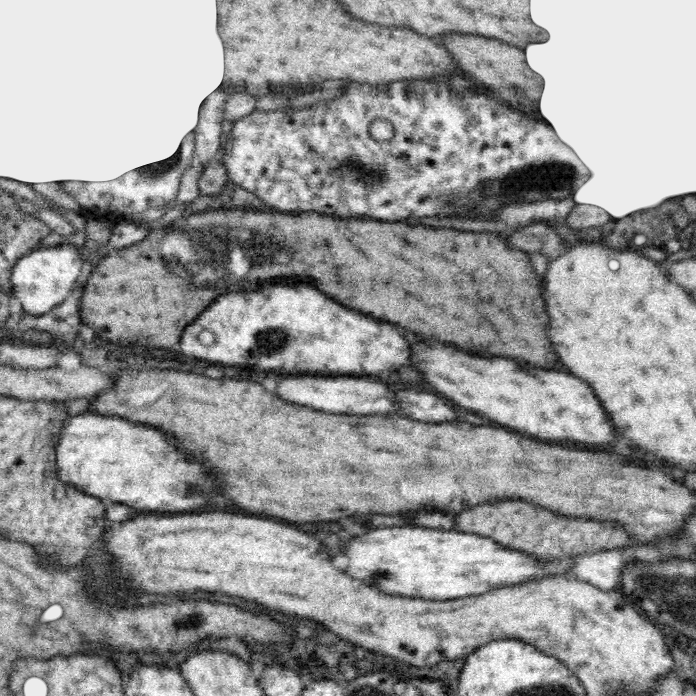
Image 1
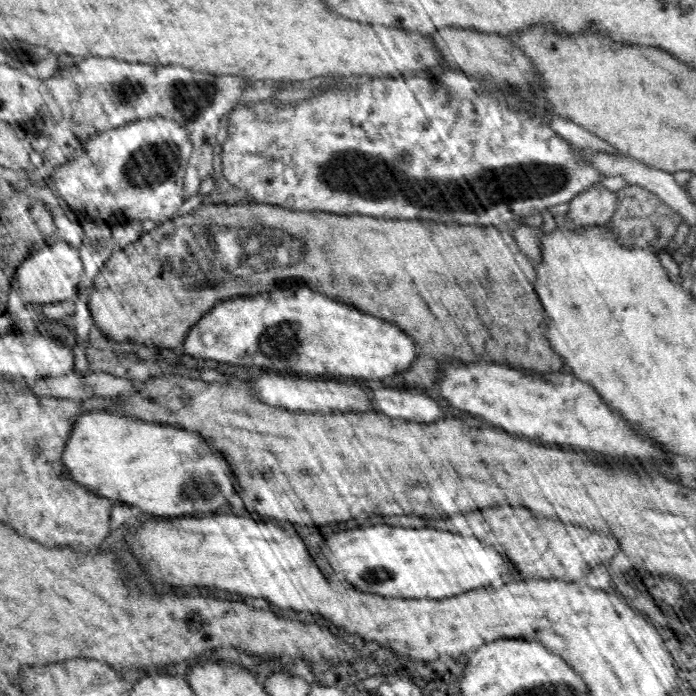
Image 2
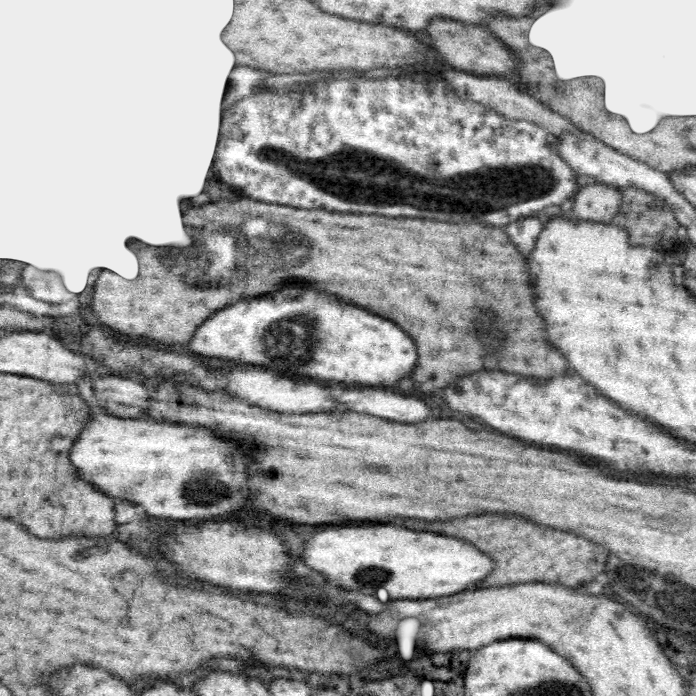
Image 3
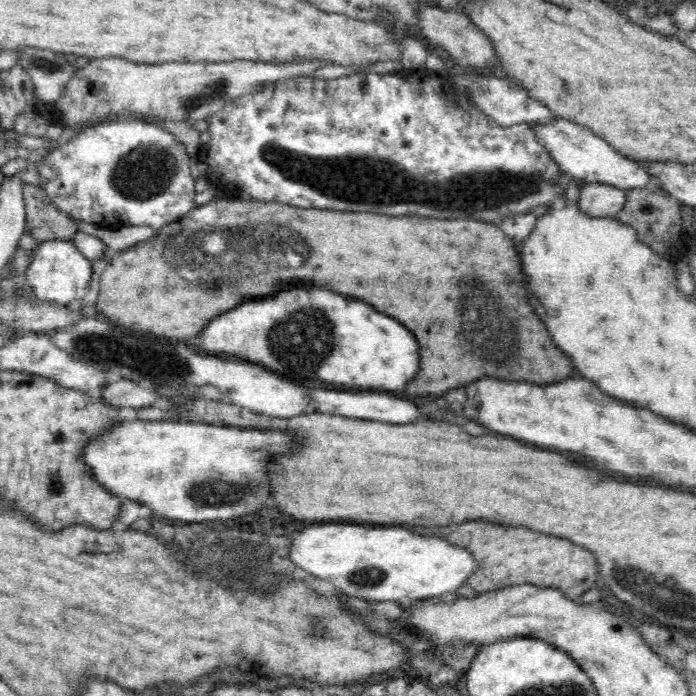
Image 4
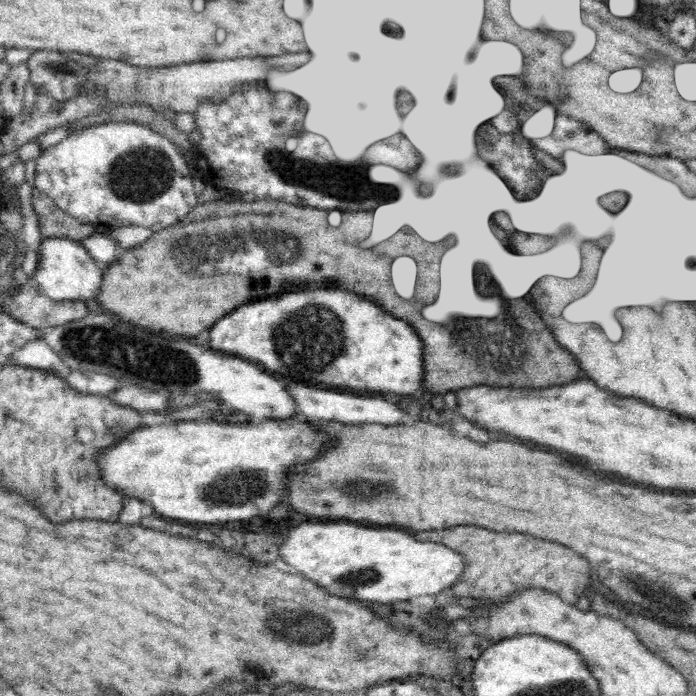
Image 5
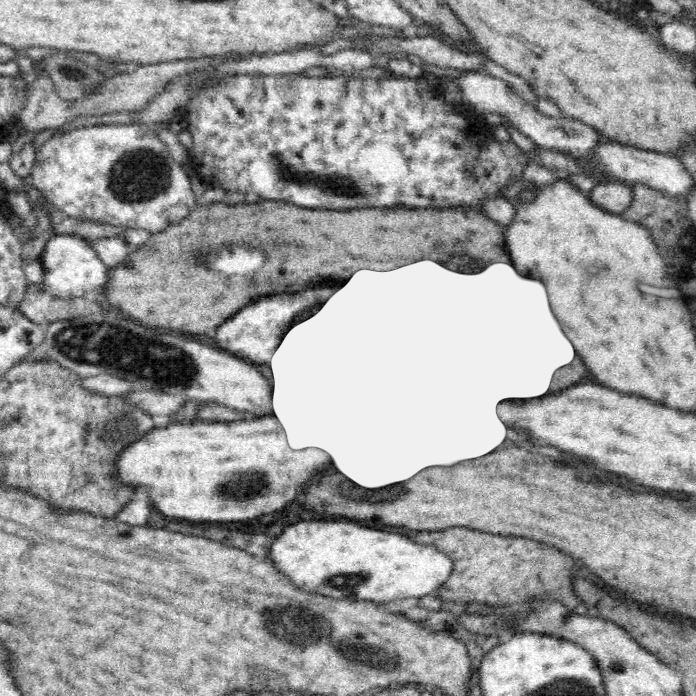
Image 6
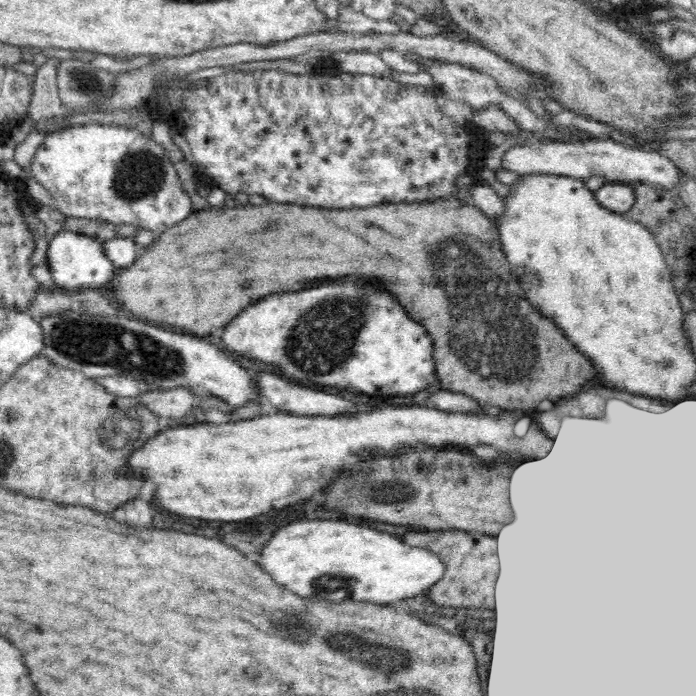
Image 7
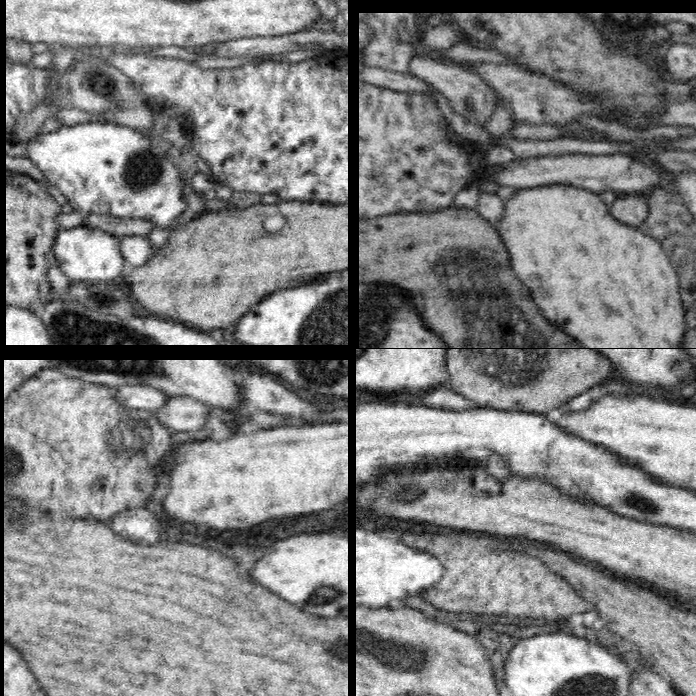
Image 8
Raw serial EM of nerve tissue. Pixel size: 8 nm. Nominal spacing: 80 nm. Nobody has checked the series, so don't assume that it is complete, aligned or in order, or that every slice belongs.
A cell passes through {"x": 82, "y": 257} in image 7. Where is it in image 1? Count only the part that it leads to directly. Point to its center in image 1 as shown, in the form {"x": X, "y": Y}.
{"x": 45, "y": 279}

